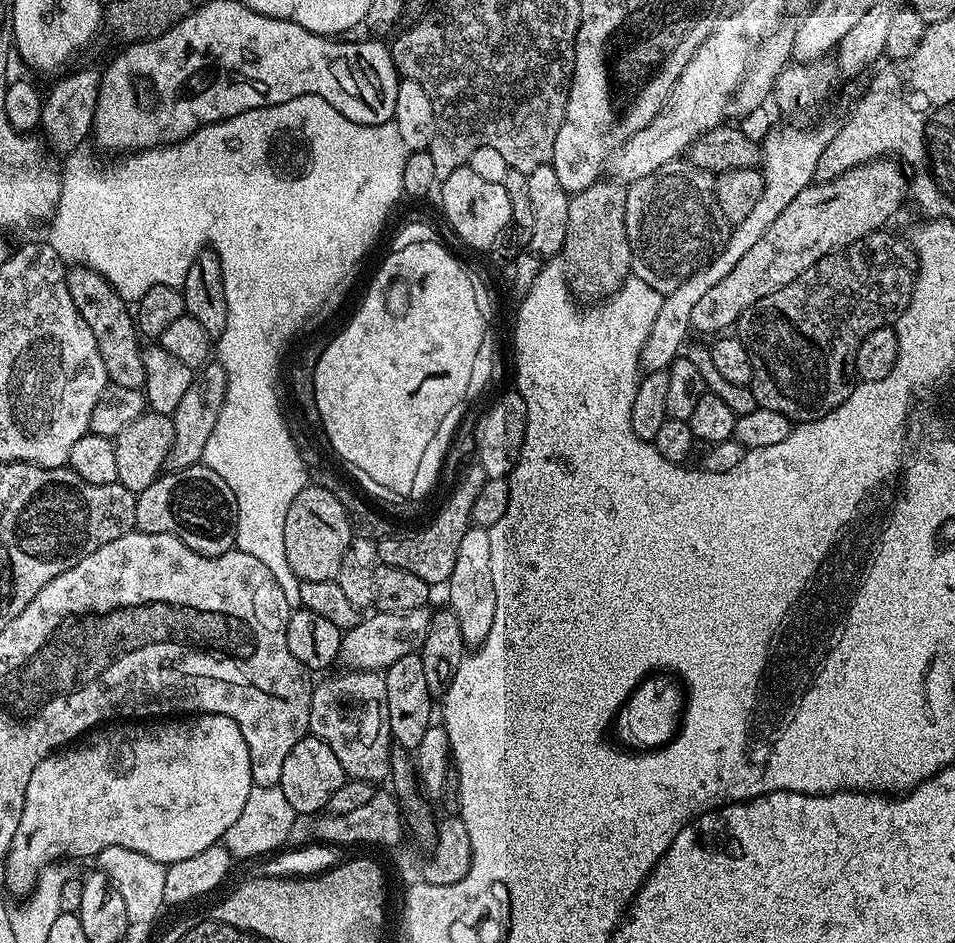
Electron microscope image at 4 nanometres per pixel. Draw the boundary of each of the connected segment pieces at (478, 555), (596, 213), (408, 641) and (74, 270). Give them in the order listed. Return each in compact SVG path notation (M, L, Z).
M470 526L466 534L462 534L462 543L458 545L458 562L454 562L454 574L450 574L446 591L447 607L451 608L458 618L458 626L462 626L465 645L480 645L486 634L490 634L496 609L494 574L490 574L490 534L487 528Z
M601 178L569 199L570 218L566 218L562 263L568 286L581 301L600 302L605 296L613 296L631 273L632 251L626 234L627 193L621 181Z
M427 607L406 610L405 612L373 611L373 616L365 615L360 623L347 629L340 637L339 659L348 670L361 668L367 672L386 670L398 658L406 658L406 654L419 652L426 638L426 630L430 626L432 612Z
M69 267L64 277L70 298L74 298L74 306L78 306L78 314L82 314L86 326L90 326L94 334L94 342L98 342L98 354L102 354L109 381L118 386L143 389L146 366L142 366L142 340L129 301L123 300L118 290L114 290L114 286L102 278L102 274L89 268Z

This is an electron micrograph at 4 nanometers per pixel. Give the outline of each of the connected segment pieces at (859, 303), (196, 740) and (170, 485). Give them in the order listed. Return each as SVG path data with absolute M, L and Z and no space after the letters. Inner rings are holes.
M888 230L871 232L843 250L824 256L810 270L798 274L794 282L766 294L736 319L735 335L750 354L751 390L757 405L774 410L793 422L817 420L830 414L852 393L850 378L856 376L858 346L874 330L895 325L896 319L910 306L916 288L920 264L907 239L899 240Z
M188 714L183 718L164 718L156 729L148 722L116 722L111 726L100 726L77 739L71 746L57 750L47 756L30 774L30 786L26 786L26 802L22 806L22 822L18 822L18 830L14 834L14 842L8 851L6 867L12 876L24 880L45 868L47 864L63 861L64 856L88 856L95 858L106 846L126 846L126 850L138 850L138 854L146 854L146 858L154 858L154 862L165 866L174 862L182 862L182 858L194 858L194 854L202 854L210 846L221 843L224 835L246 806L246 800L253 791L252 771L250 770L250 750L246 746L246 738L242 738L242 730L238 730L238 722L234 718L226 718L222 714Z
M202 462L165 471L137 495L135 531L170 534L203 556L221 556L236 548L234 490Z

